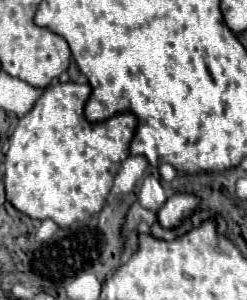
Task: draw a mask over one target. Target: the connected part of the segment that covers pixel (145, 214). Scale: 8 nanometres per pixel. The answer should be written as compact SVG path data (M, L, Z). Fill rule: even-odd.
M134 202L132 208L128 210L128 216L126 216L124 236L134 244L134 242L136 242L138 228L140 228L140 232L144 232L144 230L150 228L154 222L156 222L156 212L146 210L146 208L142 208L138 202Z

